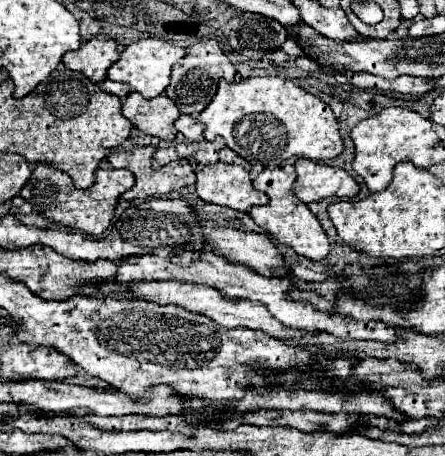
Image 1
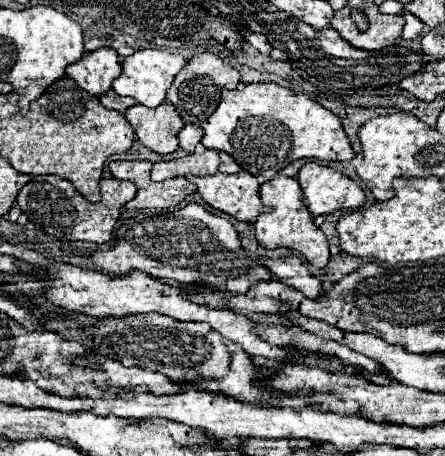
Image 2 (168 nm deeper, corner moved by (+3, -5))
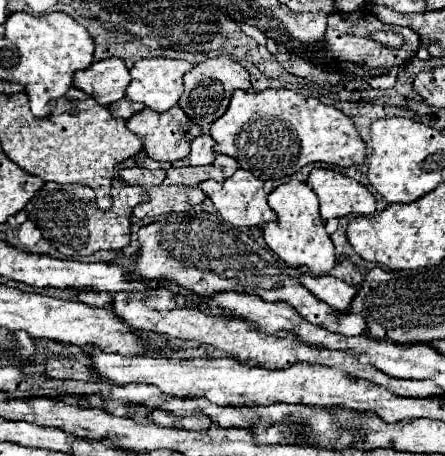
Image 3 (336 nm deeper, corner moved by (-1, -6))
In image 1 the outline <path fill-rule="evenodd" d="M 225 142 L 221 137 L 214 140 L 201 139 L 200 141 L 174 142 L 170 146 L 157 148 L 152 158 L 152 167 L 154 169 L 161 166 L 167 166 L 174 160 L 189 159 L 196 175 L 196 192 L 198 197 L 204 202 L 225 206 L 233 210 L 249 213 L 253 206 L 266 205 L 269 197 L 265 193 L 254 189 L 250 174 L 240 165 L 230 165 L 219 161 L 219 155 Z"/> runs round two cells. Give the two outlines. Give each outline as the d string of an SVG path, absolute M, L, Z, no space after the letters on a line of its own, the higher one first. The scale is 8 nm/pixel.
M221 137L214 140L201 139L200 141L174 142L170 146L157 148L152 158L154 169L167 166L174 160L194 159L195 162L203 165L216 164L225 142Z
M189 159L196 175L196 192L204 202L249 213L253 206L266 205L269 197L254 189L250 174L240 165L218 161L203 165Z

